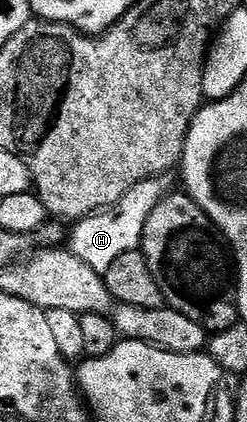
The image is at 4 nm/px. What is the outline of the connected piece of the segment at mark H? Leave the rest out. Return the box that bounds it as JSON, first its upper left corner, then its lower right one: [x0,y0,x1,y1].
[67,177,170,273]

